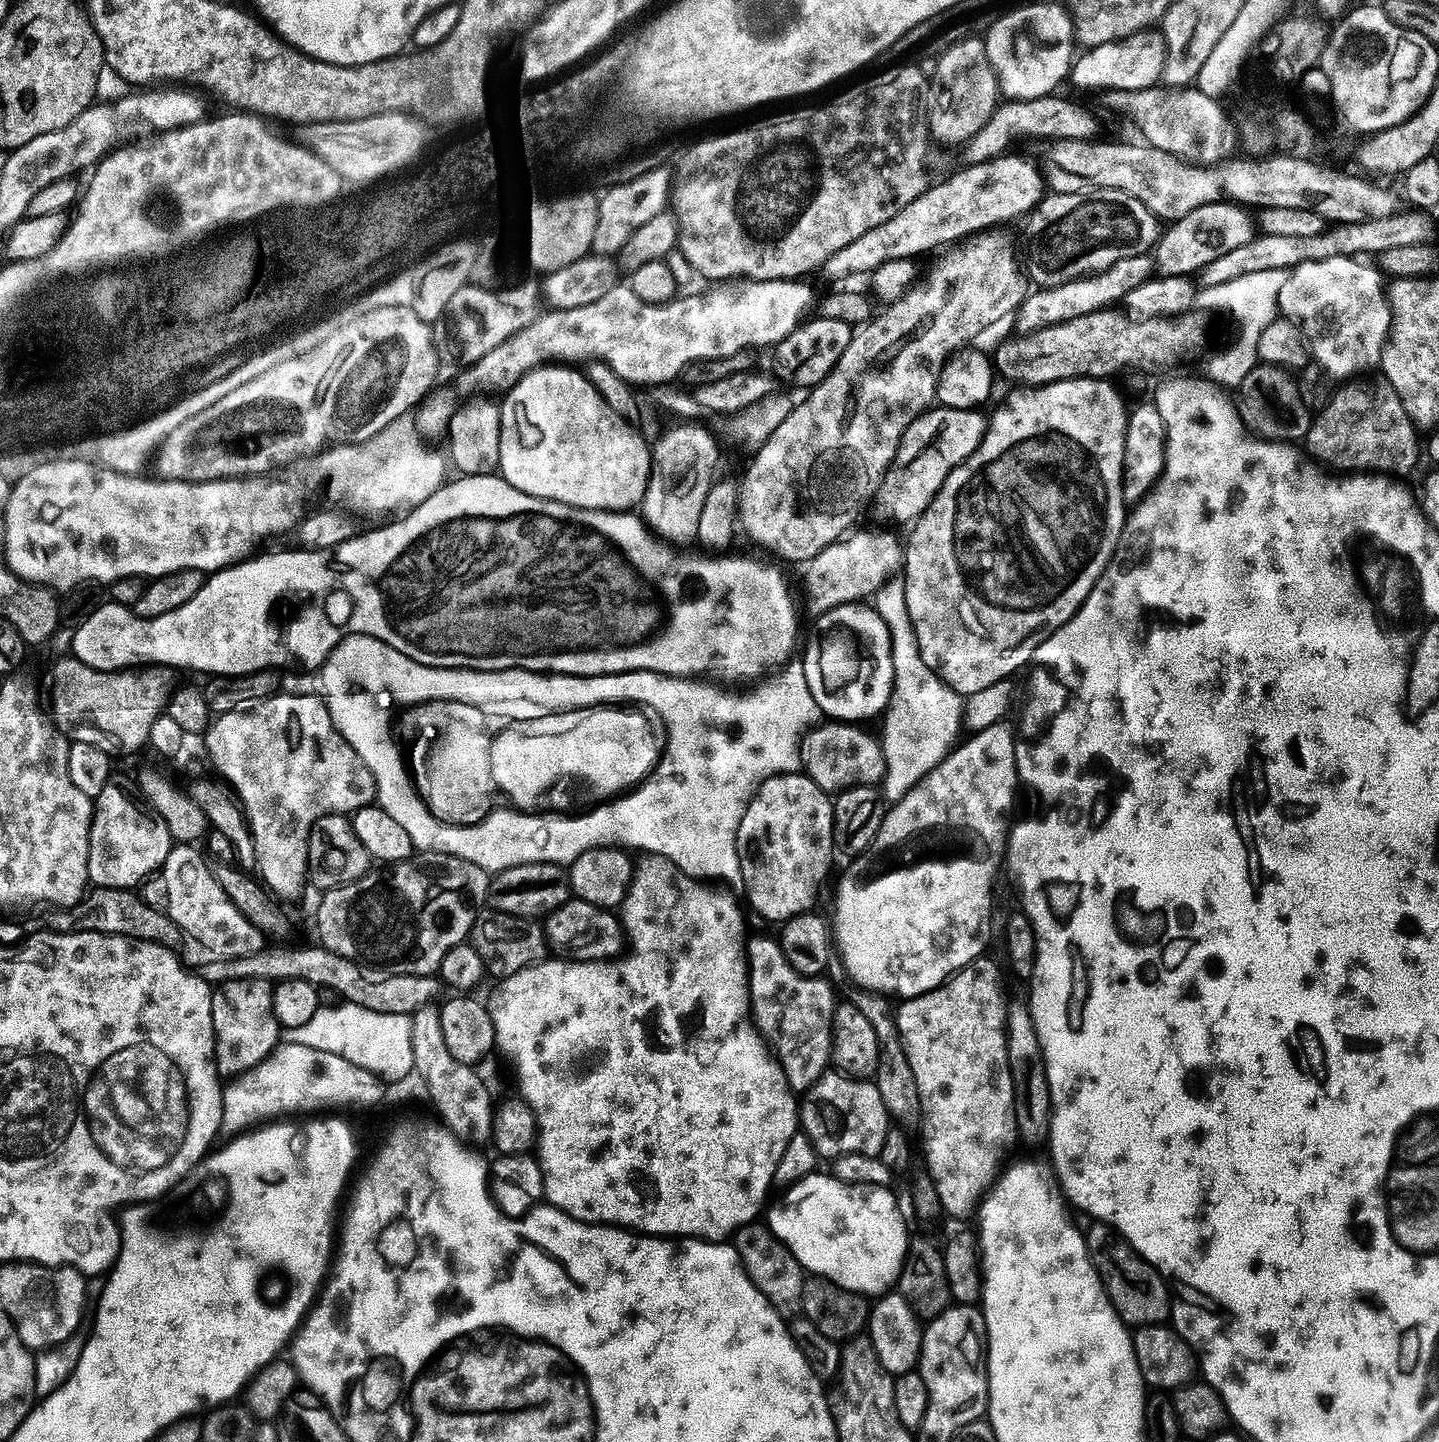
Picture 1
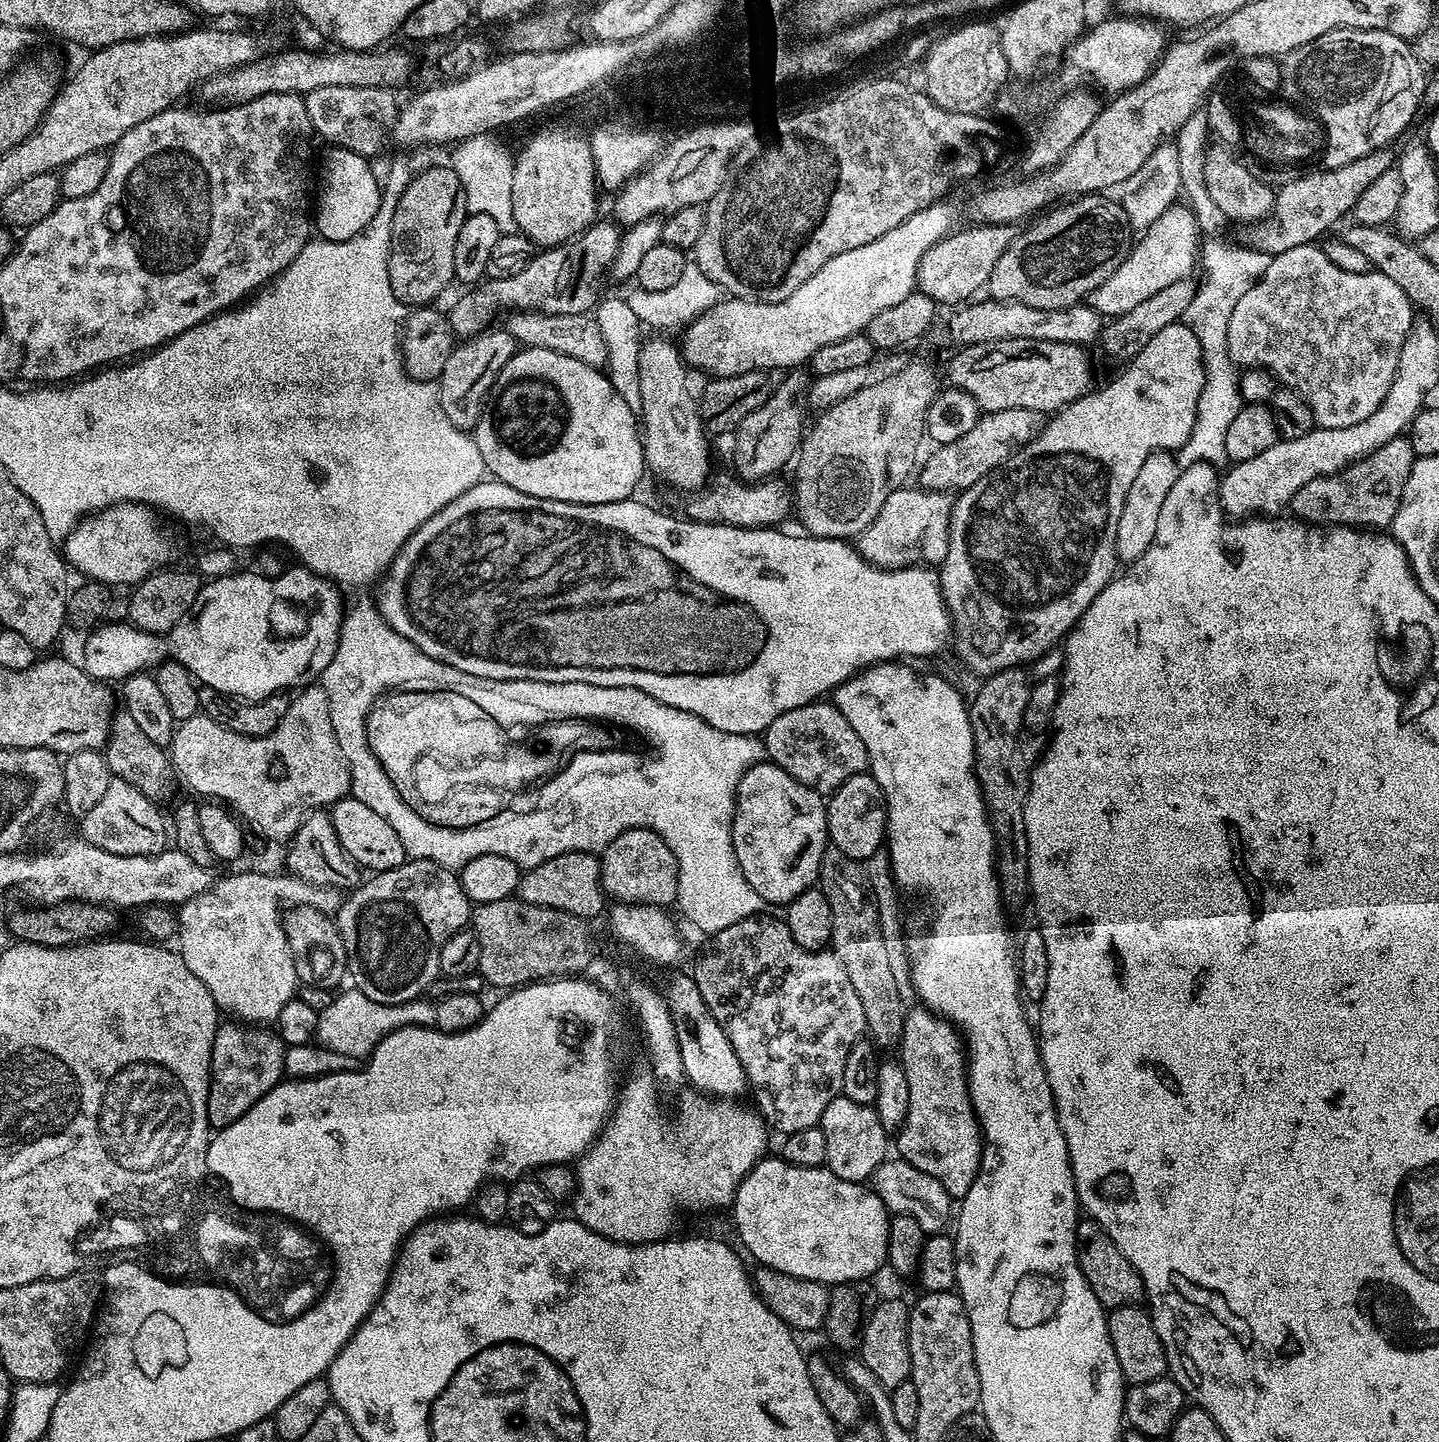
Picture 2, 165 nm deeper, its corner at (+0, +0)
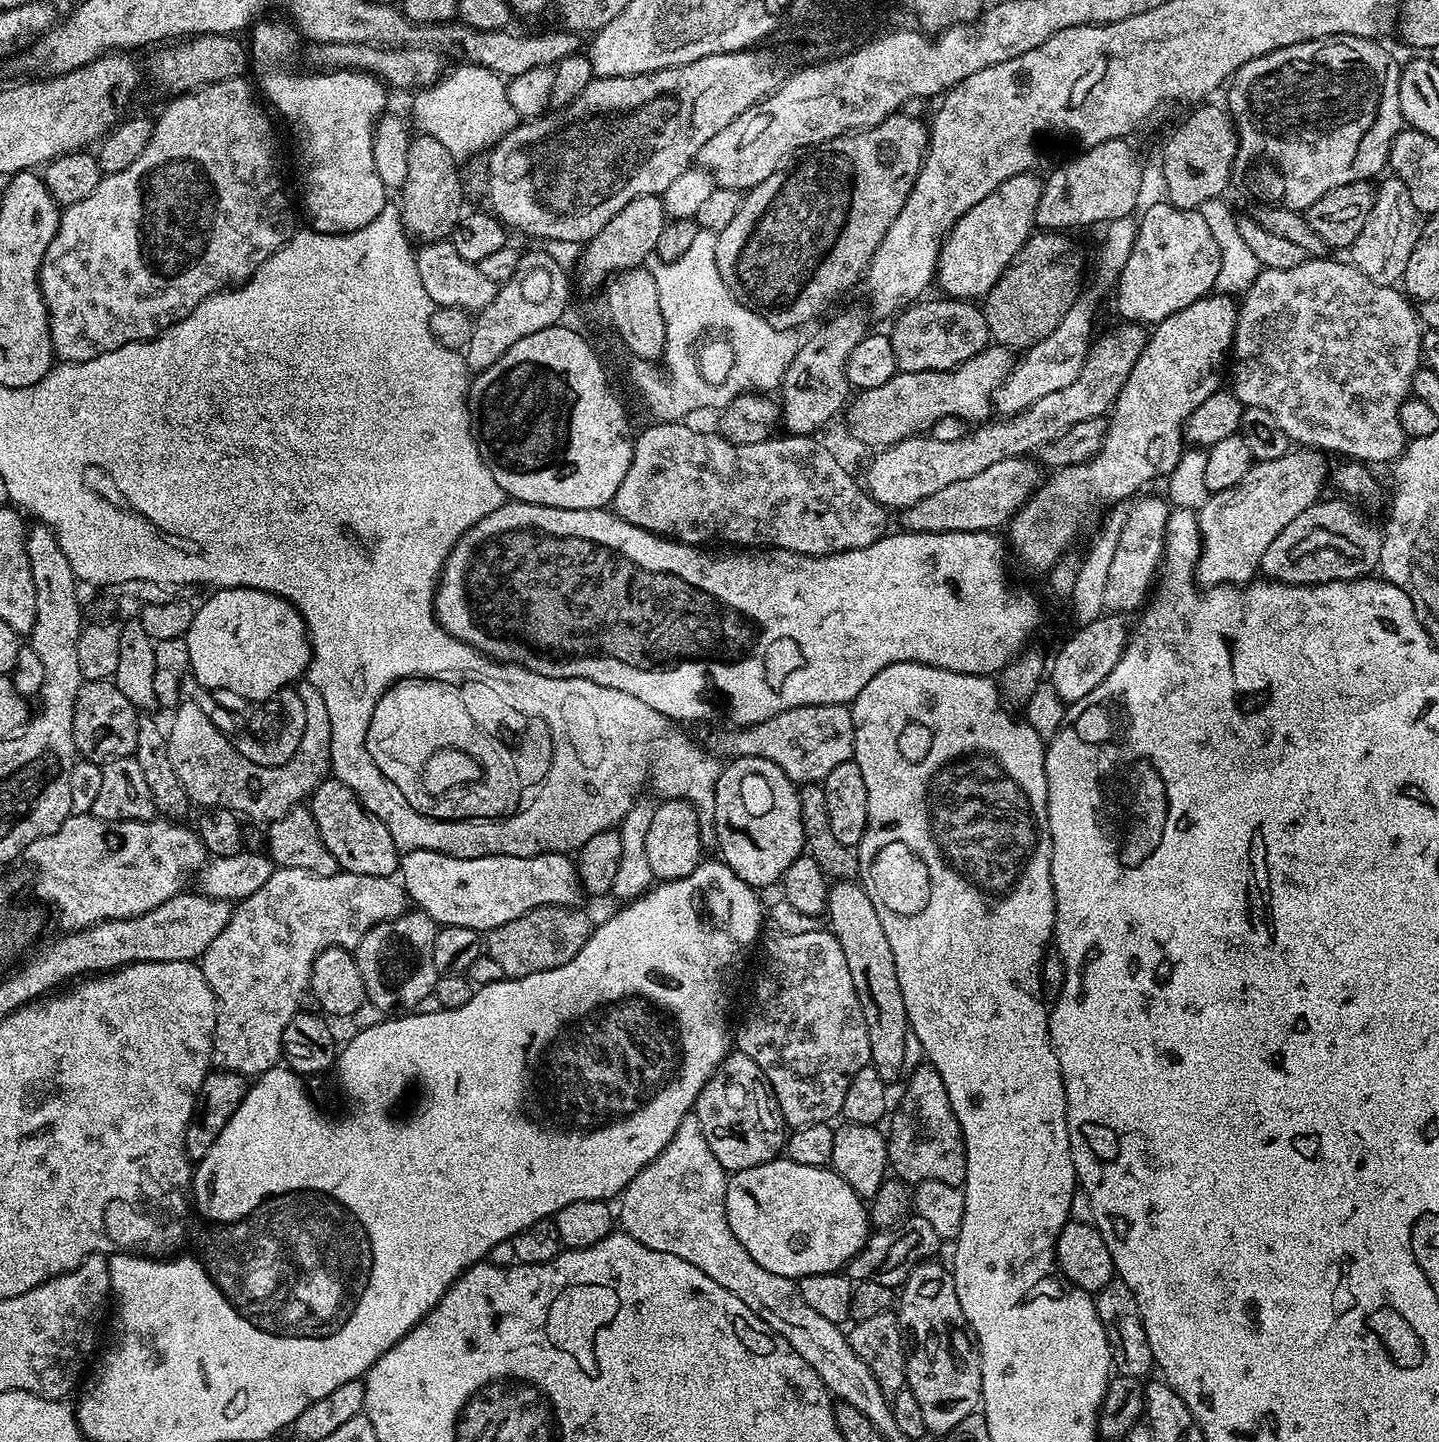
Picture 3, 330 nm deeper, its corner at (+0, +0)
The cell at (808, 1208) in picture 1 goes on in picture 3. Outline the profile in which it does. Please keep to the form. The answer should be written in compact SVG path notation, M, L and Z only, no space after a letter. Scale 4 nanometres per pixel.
M777 1158L750 1166L728 1177L726 1190L726 1218L734 1238L746 1246L746 1254L770 1270L782 1274L787 1280L799 1281L801 1276L840 1272L854 1258L868 1240L870 1221L865 1201L831 1167L801 1166L787 1158Z

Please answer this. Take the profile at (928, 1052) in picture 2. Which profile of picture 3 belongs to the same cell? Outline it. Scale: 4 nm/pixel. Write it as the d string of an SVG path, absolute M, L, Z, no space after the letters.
M923 1062L911 1069L907 1080L904 1097L897 1108L895 1105L887 1121L886 1139L891 1171L912 1186L921 1184L924 1180L963 1185L966 1178L964 1135L958 1126L958 1118L950 1106L950 1098L938 1070Z

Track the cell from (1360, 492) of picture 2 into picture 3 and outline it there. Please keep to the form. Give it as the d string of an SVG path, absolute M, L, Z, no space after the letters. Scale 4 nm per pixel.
M1321 499L1298 514L1266 547L1259 571L1282 584L1325 584L1331 580L1359 580L1377 571L1384 541L1379 523L1371 524L1351 499Z

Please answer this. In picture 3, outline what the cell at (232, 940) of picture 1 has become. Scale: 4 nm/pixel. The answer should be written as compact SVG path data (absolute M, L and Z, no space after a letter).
M276 868L270 874L270 878L266 878L266 886L262 886L262 890L254 890L254 894L250 894L245 900L239 901L233 907L232 916L226 922L226 926L210 942L208 949L204 951L203 956L198 961L202 974L216 999L216 1021L212 1031L212 1051L210 1053L211 1063L217 1069L226 1072L237 1072L245 1078L261 1076L266 1070L277 1067L281 1063L282 1049L284 1047L282 1030L286 1030L286 1022L290 1022L290 1018L294 1018L294 1014L298 1011L298 998L303 992L309 991L308 979L312 973L314 958L318 958L318 954L327 948L356 949L358 942L362 942L366 930L370 930L376 924L381 924L383 920L392 920L395 916L401 916L409 907L409 904L410 901L405 893L403 883L392 876L354 874L343 870L334 873L333 876L323 876L322 874L310 874L310 870Z

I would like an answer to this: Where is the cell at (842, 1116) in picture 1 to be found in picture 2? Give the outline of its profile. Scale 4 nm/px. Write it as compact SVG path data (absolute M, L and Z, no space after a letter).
M843 1094L835 1096L822 1110L818 1127L826 1134L826 1167L843 1180L867 1181L889 1155L890 1133L882 1126L873 1105L850 1102Z

